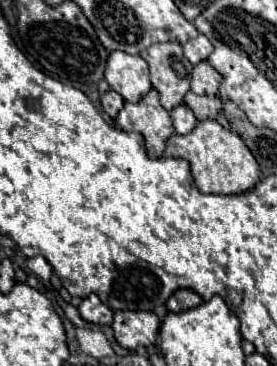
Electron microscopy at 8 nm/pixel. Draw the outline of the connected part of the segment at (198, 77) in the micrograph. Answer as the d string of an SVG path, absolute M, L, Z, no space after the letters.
M206 61L194 65L190 89L196 95L216 95L218 93L218 85L220 85L220 75Z

